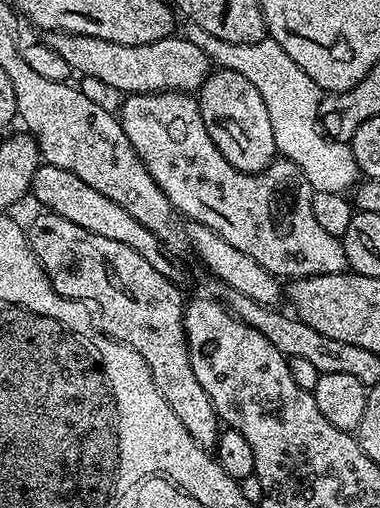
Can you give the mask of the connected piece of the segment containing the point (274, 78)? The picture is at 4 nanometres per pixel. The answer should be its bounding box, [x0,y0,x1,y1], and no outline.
[183,22,361,195]

